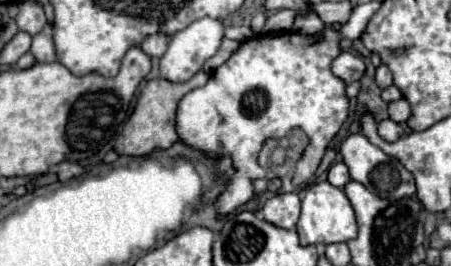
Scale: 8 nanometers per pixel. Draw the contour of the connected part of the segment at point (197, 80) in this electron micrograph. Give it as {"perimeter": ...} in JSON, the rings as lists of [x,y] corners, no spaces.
{"perimeter":[[[197,72],[191,80],[181,82],[181,84],[169,82],[165,78],[149,80],[143,86],[143,90],[139,92],[137,106],[135,106],[131,118],[127,120],[127,124],[123,126],[123,132],[121,132],[121,138],[117,140],[115,150],[119,154],[127,154],[127,156],[145,156],[145,154],[153,152],[155,148],[169,148],[173,142],[177,142],[179,140],[177,130],[175,130],[177,104],[189,90],[203,86],[207,80],[209,80],[209,74],[205,74],[205,72]]]}

